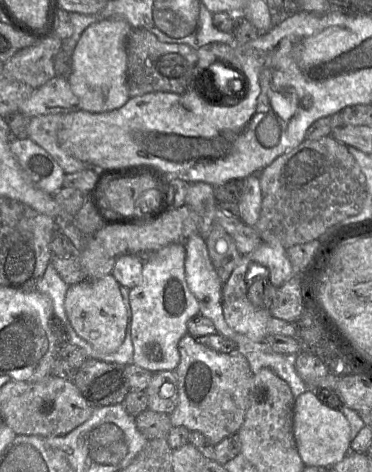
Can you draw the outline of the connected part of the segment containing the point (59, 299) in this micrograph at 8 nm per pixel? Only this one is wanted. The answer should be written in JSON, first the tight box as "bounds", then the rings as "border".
{"bounds":[35,262,71,325],"border":[[[50,262],[43,276],[37,282],[35,289],[51,299],[54,318],[58,318],[63,325],[65,325],[64,323],[69,323],[71,325],[64,305],[68,288],[68,284],[64,282]]]}

